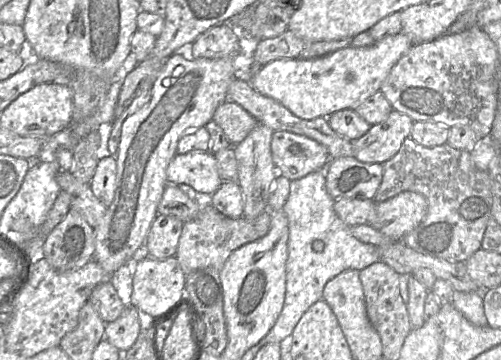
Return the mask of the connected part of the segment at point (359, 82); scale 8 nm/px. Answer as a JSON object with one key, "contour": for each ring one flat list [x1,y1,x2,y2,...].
{"contour":[[403,32,387,36,367,47,346,47,328,55,309,59,281,58,261,66,249,78,251,86,262,95,273,98,302,119,329,117,332,113,355,109,356,106,381,89,393,66,413,46,412,41]]}

